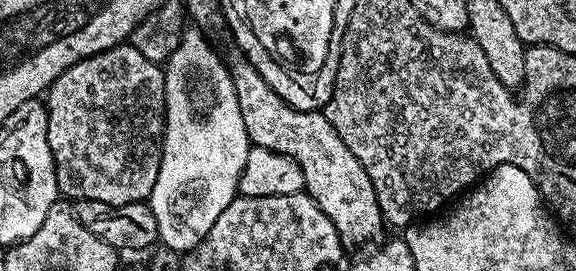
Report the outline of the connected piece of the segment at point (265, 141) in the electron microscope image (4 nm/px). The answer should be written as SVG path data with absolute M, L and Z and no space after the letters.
M232 52L226 54L225 60L237 91L237 107L241 107L241 119L245 119L247 137L252 146L280 153L296 161L303 173L303 189L315 200L317 207L325 211L344 247L363 245L381 236L385 222L373 183L369 175L365 175L365 167L357 163L357 155L353 155L353 151L341 143L337 131L333 131L326 112L291 108L242 53Z

